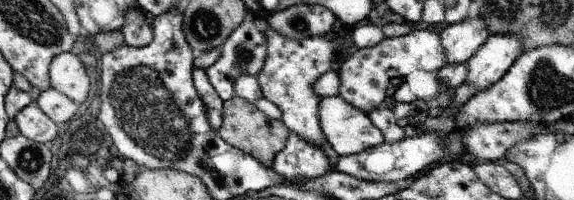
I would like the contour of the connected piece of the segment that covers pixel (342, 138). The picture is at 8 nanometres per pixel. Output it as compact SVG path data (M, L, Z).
M340 95L322 98L318 120L324 138L339 157L355 155L385 142L368 114L355 109Z

